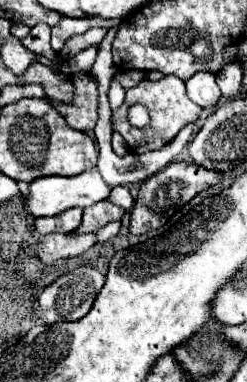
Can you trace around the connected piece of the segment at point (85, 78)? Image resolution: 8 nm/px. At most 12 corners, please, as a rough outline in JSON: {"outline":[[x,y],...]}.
{"outline":[[90,69],[70,75],[72,103],[48,101],[72,129],[92,135],[98,81]]}

